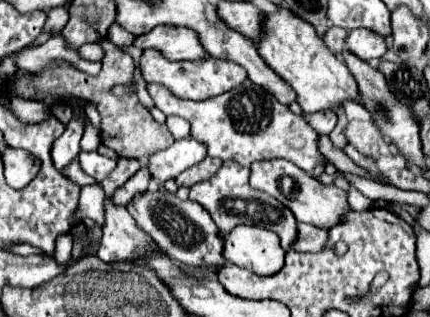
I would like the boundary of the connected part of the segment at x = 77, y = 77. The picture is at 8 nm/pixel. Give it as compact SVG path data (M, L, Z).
M102 39L96 41L106 53L104 55L104 67L98 75L88 75L80 69L76 69L70 63L56 61L44 67L42 71L32 73L30 85L38 91L32 99L44 101L46 97L52 97L56 103L66 103L70 99L82 99L92 105L96 105L100 113L100 139L106 147L112 147L120 157L138 159L140 163L148 161L148 155L154 155L154 151L162 151L164 147L172 145L174 139L166 125L160 125L152 119L148 109L138 101L134 93L128 93L124 97L118 97L112 93L116 85L132 85L132 73L134 73L134 61L128 53L124 53L120 47L116 47L112 41Z

